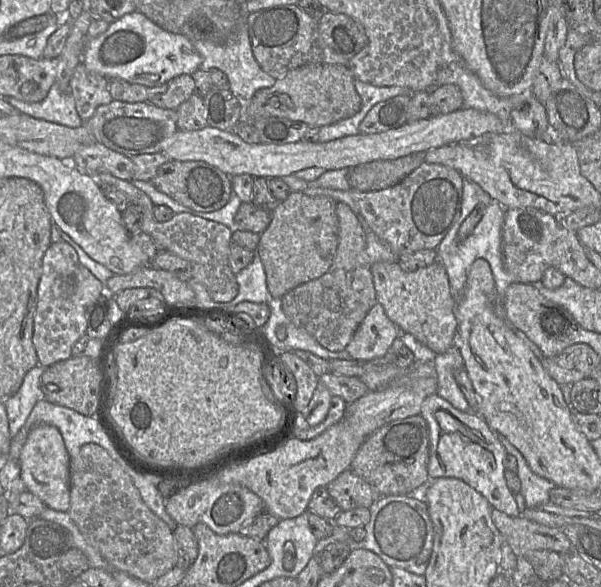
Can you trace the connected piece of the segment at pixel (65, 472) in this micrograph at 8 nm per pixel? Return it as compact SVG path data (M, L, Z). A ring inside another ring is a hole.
M40 424L28 434L19 457L20 476L26 490L39 497L47 507L68 512L70 507L70 456L60 431Z

